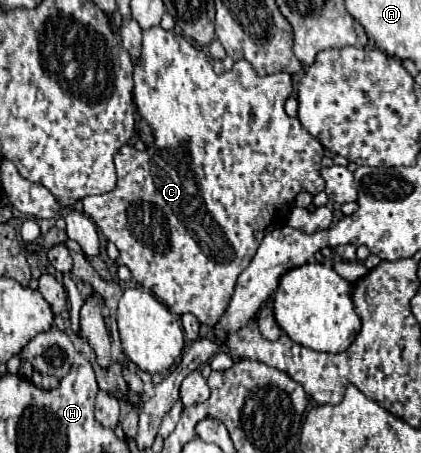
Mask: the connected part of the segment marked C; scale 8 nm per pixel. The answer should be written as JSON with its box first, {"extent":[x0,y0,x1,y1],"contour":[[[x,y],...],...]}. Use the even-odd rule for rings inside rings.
{"extent":[85,26,325,326],"contour":[[[153,26],[147,28],[143,32],[143,44],[141,44],[141,56],[135,62],[135,72],[133,72],[133,102],[137,106],[137,112],[141,114],[141,118],[147,120],[147,124],[151,126],[151,130],[155,132],[155,146],[149,150],[135,150],[133,146],[123,146],[117,154],[115,154],[115,166],[117,166],[117,186],[115,190],[107,192],[107,194],[99,194],[99,196],[87,196],[85,198],[85,214],[89,218],[95,220],[97,228],[103,232],[103,236],[113,242],[121,256],[121,264],[125,264],[135,282],[149,288],[161,302],[165,302],[165,306],[175,312],[175,314],[193,314],[199,322],[207,324],[207,326],[215,326],[217,320],[221,318],[221,314],[225,312],[237,276],[249,266],[251,258],[255,256],[265,232],[275,224],[275,226],[283,226],[285,224],[285,214],[291,212],[293,208],[293,200],[299,192],[307,190],[311,194],[319,194],[325,188],[325,182],[321,180],[321,158],[323,158],[323,146],[315,136],[309,136],[309,132],[305,132],[305,128],[301,126],[299,118],[291,118],[285,114],[285,102],[293,92],[291,86],[291,74],[289,72],[279,72],[279,74],[271,74],[271,76],[257,76],[257,72],[253,70],[253,66],[245,60],[235,62],[231,72],[225,72],[221,76],[217,76],[213,72],[213,66],[207,58],[207,54],[195,46],[191,46],[185,38],[177,36],[173,30],[163,30],[161,26]]]}

